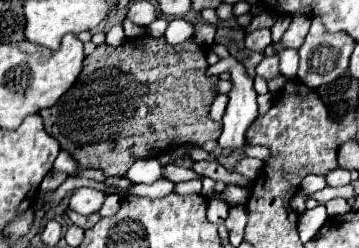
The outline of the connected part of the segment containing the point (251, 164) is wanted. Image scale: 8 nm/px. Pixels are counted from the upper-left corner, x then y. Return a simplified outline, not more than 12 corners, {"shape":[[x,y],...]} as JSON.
{"shape":[[242,157],[236,163],[236,173],[246,179],[256,179],[262,161]]}

